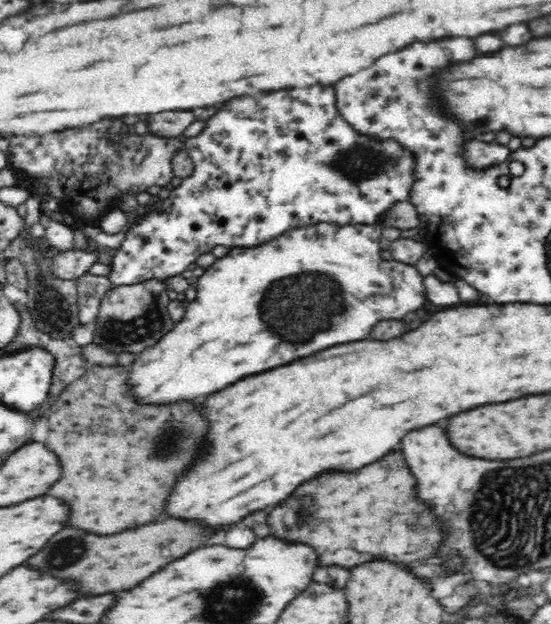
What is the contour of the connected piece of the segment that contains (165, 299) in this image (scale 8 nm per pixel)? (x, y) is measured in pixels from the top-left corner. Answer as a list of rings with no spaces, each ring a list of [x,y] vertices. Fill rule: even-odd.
[[[157,279],[111,288],[100,301],[99,313],[92,325],[94,343],[116,354],[138,353],[157,343],[157,339],[174,325],[167,313],[170,299],[166,290],[167,287]]]

